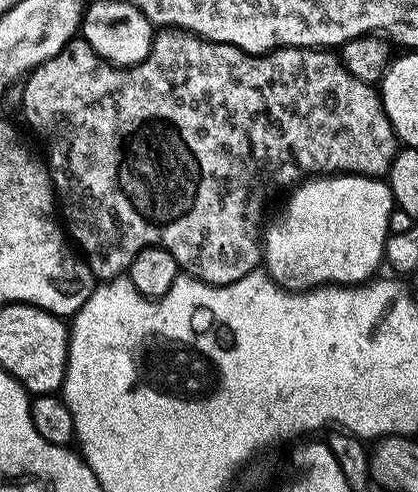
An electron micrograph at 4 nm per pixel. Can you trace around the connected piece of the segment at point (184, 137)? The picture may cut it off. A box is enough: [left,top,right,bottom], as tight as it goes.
[23,29,401,285]

